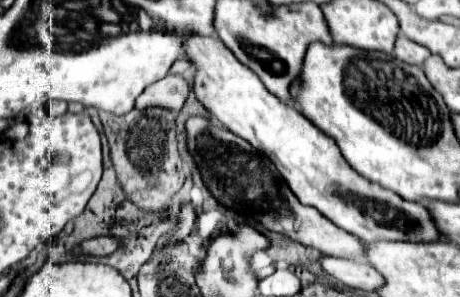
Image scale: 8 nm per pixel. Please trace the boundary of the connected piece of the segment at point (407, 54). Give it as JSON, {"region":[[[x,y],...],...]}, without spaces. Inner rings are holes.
{"region":[[[401,34],[399,40],[395,42],[395,52],[393,52],[393,56],[395,56],[397,60],[403,60],[403,62],[407,62],[407,64],[413,64],[413,66],[419,66],[419,68],[421,68],[421,66],[425,64],[425,60],[431,56],[431,52]]]}

